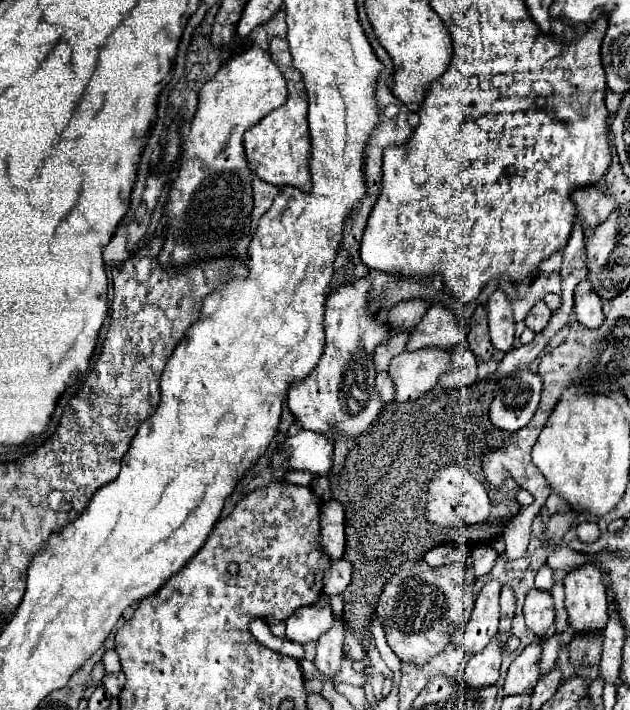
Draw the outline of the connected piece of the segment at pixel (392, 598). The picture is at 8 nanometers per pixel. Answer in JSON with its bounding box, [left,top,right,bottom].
[377,560,475,666]

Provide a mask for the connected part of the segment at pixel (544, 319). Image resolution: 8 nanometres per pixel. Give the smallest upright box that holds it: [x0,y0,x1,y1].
[525,300,551,332]

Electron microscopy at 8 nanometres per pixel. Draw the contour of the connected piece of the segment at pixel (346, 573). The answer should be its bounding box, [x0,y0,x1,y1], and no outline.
[323,558,353,594]

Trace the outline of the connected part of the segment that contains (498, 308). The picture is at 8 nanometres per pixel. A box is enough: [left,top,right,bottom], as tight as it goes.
[487,290,515,352]

